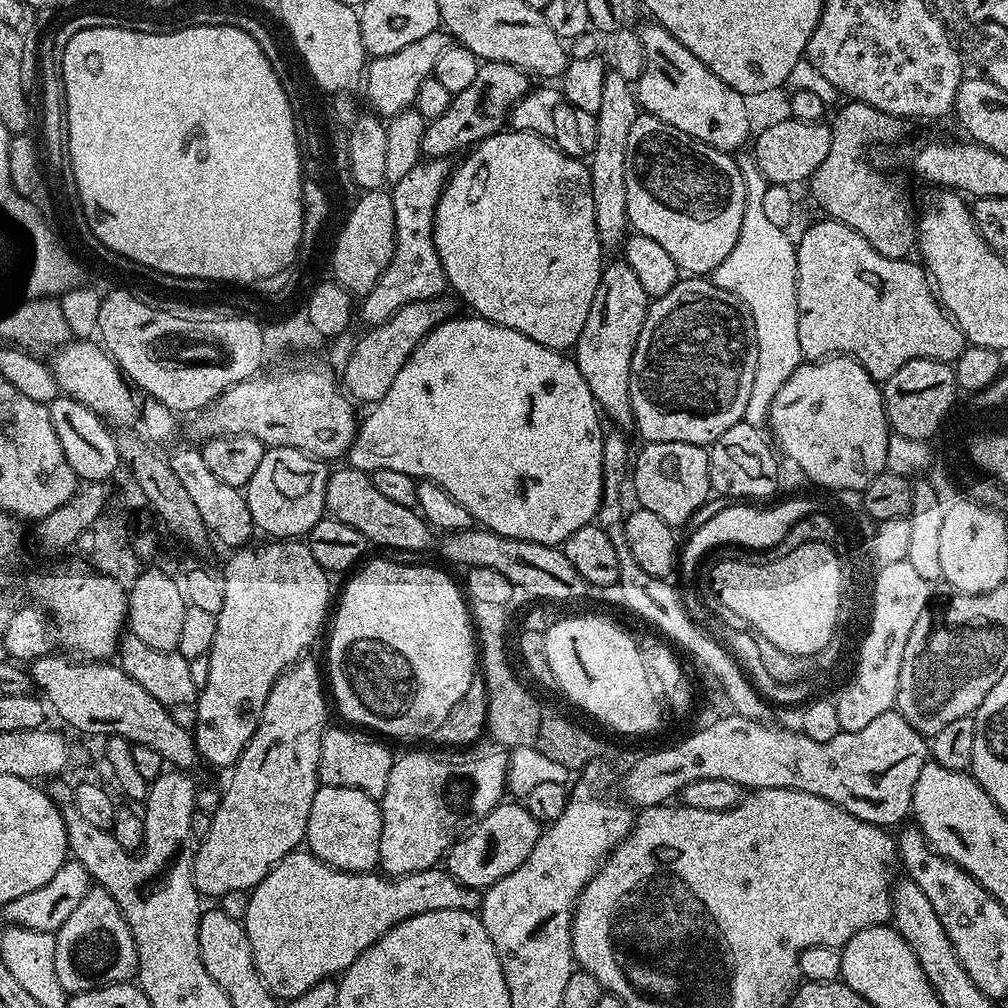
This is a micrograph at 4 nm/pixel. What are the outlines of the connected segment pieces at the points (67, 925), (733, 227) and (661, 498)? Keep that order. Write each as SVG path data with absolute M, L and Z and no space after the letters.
M89 888L86 898L78 902L54 935L54 974L58 974L65 992L85 992L104 984L122 984L135 977L138 954L134 934L130 934L118 902L104 888Z
M647 114L637 115L634 126L630 126L630 138L626 141L626 210L631 231L646 238L654 238L654 242L658 242L658 246L662 246L662 250L666 250L666 254L670 254L670 258L674 258L677 269L681 273L711 274L715 272L716 267L722 262L722 258L726 258L726 254L730 254L730 250L734 250L734 242L738 242L738 230L742 230L746 186L740 173L739 163L732 159L733 157L729 153L706 146L702 142L682 134L682 130Z
M690 442L645 443L630 464L630 488L636 491L635 503L658 514L674 530L684 524L713 495L710 482L708 448Z

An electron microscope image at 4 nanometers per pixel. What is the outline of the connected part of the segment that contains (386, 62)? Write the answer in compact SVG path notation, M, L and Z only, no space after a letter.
M437 30L426 34L426 38L418 38L418 42L410 42L410 46L398 50L389 56L377 56L369 59L366 71L362 77L362 89L368 95L368 104L373 113L380 118L391 118L399 112L405 112L407 108L416 103L418 86L427 76L432 75L434 62L438 62L438 54L447 48L450 37L447 32Z

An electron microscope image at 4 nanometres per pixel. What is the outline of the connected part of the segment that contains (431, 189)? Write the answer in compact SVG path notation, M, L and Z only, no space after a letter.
M424 158L414 166L401 180L391 185L392 213L396 245L394 254L380 275L380 280L367 296L363 297L358 308L358 316L365 320L365 325L375 326L386 322L402 306L410 302L434 300L445 295L448 279L442 262L436 259L436 247L432 237L432 215L438 206L438 198L450 175L449 161L444 158Z

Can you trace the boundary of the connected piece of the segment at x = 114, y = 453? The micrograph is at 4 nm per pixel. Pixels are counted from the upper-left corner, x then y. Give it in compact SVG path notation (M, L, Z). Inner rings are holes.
M58 395L52 399L48 405L50 422L54 422L54 434L58 434L58 442L62 442L62 452L66 454L66 460L74 470L74 474L84 482L104 482L116 472L116 467L121 467L122 461L118 454L116 436L113 429L94 411L86 407L82 402L78 402L72 396Z

